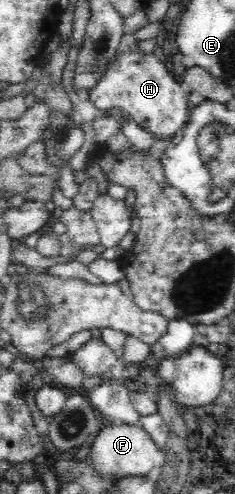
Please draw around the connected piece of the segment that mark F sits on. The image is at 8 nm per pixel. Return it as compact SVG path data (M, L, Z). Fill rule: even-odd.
M107 423L102 425L99 432L93 436L94 446L88 459L94 469L104 477L123 477L124 475L147 475L152 468L164 465L167 454L158 447L156 441L142 425L130 423Z

